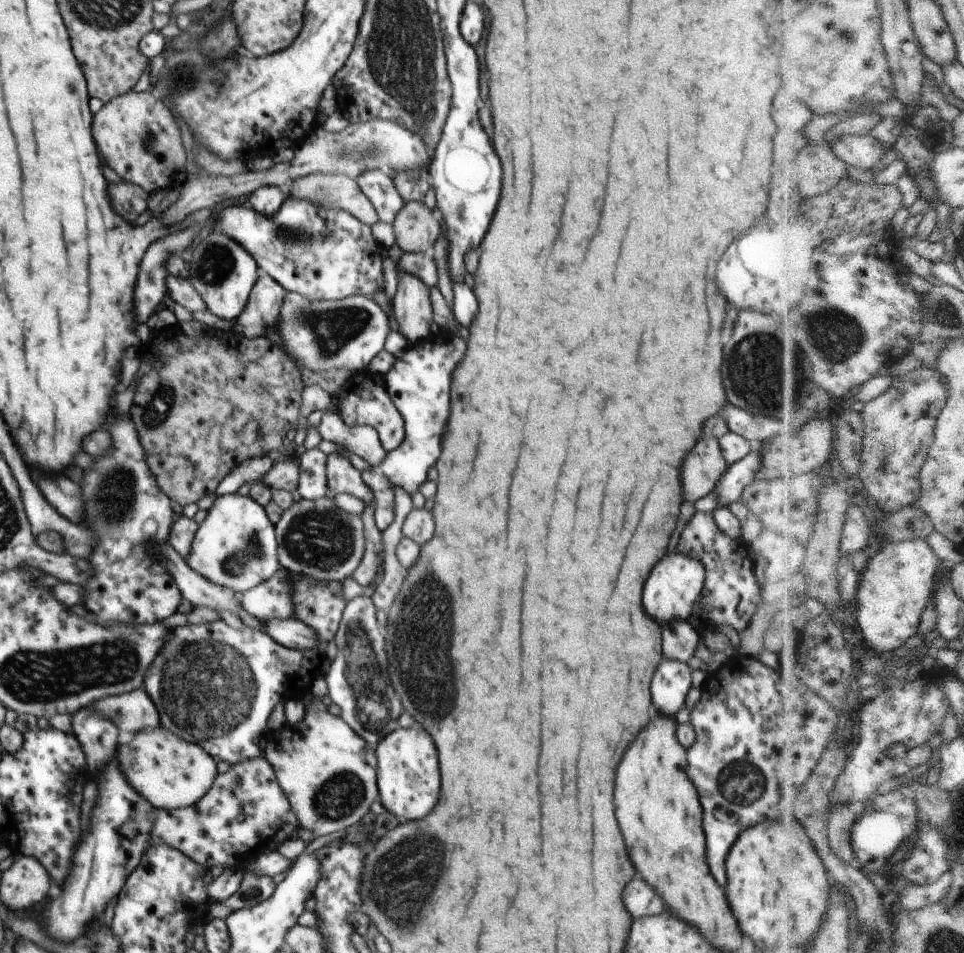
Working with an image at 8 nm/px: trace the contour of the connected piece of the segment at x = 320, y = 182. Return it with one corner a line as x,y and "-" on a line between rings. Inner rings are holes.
312,173
305,177
297,178
286,189
286,198
310,201
317,207
336,209
349,212
354,218
371,227
379,221
376,209
370,199
362,192
356,180
349,176
333,175
328,173

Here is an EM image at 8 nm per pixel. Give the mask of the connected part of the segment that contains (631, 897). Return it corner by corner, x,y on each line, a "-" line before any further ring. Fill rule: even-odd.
640,878
632,880
624,894
624,906
630,912
632,918
642,918
642,916
654,916
654,914
662,914
664,912
664,902
662,898

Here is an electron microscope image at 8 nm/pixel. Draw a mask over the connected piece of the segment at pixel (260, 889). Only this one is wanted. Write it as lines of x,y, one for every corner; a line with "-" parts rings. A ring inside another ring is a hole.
244,872
238,890
229,899
225,899
220,903
228,906
233,912
238,909
252,908
261,902
267,901
275,893
276,885
269,876

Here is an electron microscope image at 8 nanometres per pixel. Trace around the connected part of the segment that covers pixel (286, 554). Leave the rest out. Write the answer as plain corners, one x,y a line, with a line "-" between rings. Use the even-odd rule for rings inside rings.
334,496
316,500
300,498
286,509
275,524
277,557
287,571
302,573
319,581
341,581
352,576
364,554
364,522
361,515
339,509

